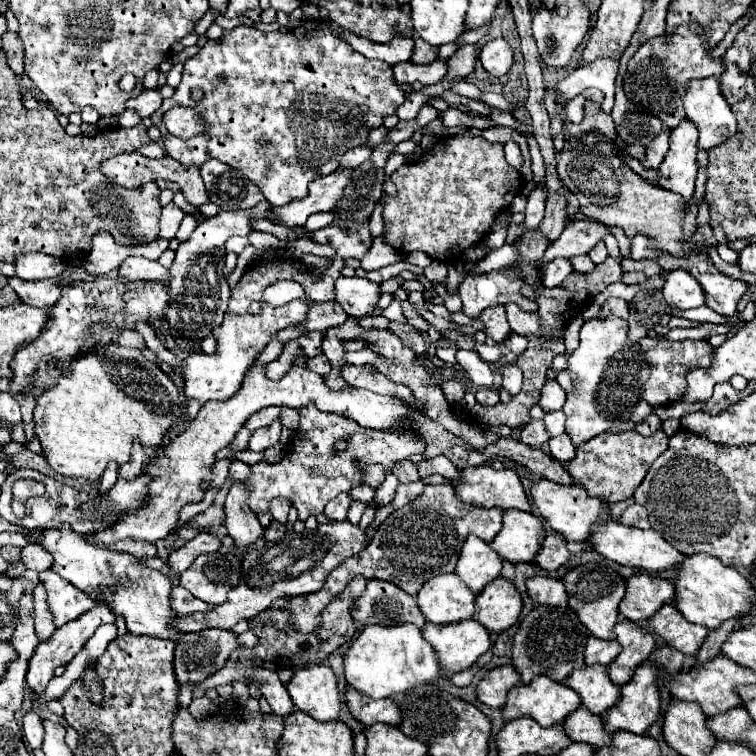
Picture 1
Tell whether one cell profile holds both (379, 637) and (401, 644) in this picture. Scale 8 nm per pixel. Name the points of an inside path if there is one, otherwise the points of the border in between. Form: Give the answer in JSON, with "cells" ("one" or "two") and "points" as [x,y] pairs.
{"cells":"one","points":[[390,641]]}

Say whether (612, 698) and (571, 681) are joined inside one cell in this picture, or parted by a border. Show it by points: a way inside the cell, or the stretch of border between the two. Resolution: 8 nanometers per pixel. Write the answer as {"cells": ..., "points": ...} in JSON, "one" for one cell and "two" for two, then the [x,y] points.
{"cells":"one","points":[[600,700]]}

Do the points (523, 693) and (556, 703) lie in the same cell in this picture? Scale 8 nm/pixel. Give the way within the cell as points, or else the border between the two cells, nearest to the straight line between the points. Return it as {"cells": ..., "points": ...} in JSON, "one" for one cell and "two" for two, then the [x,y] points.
{"cells":"one","points":[[540,695]]}

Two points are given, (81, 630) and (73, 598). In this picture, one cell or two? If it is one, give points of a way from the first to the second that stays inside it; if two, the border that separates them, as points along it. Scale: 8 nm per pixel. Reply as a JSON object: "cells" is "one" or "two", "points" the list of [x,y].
{"cells":"two","points":[[57,629],[89,611],[91,607],[96,605],[96,601]]}

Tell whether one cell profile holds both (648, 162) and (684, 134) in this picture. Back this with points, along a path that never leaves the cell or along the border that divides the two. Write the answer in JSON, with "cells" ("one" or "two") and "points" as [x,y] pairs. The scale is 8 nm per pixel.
{"cells":"two","points":[[657,169],[658,166],[662,164],[662,162],[664,161],[664,158],[666,157],[666,154],[668,153],[670,147],[669,130]]}

